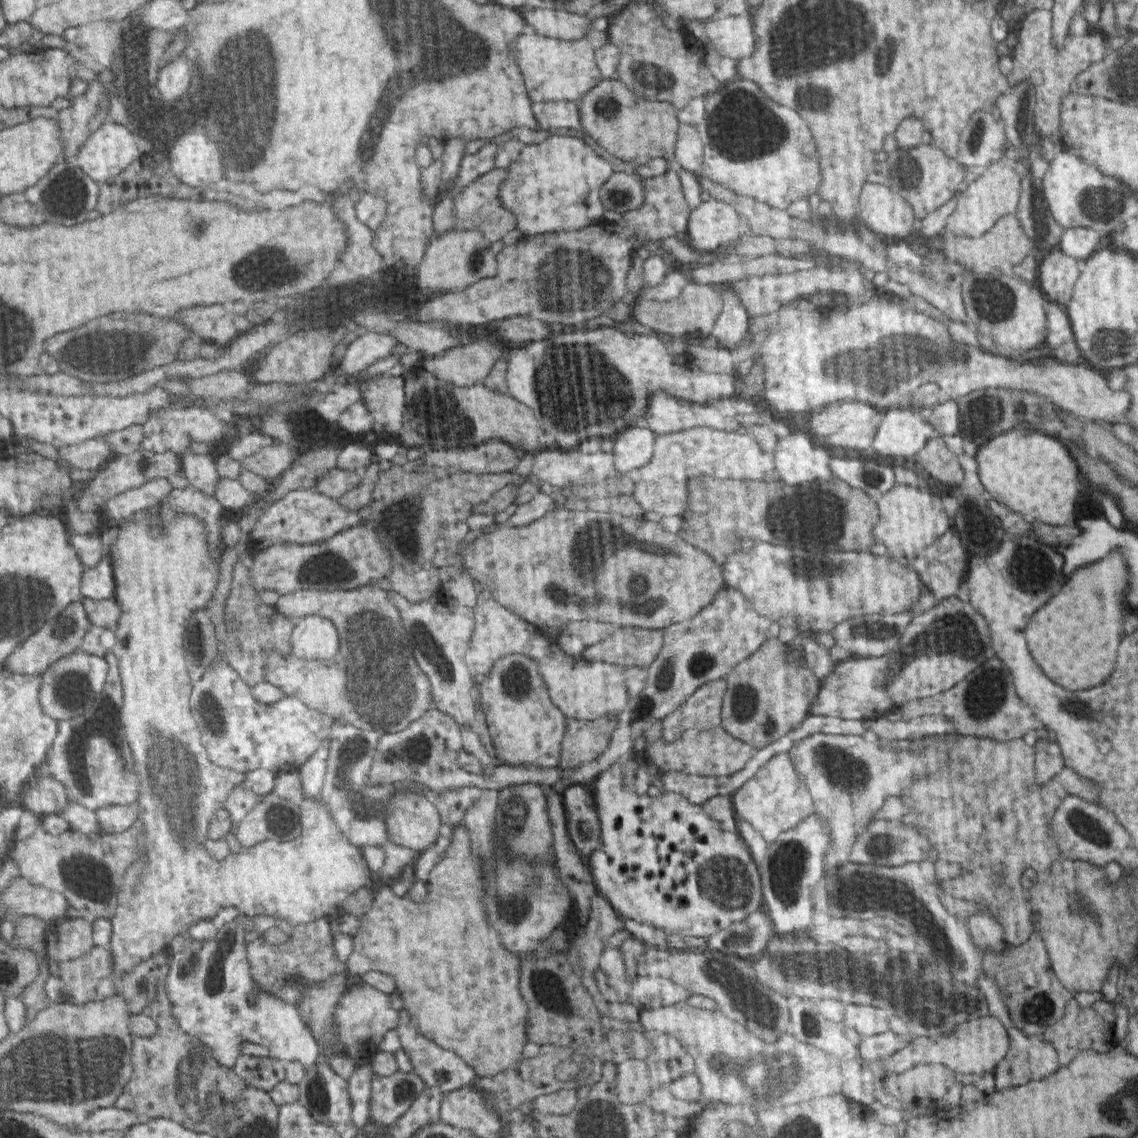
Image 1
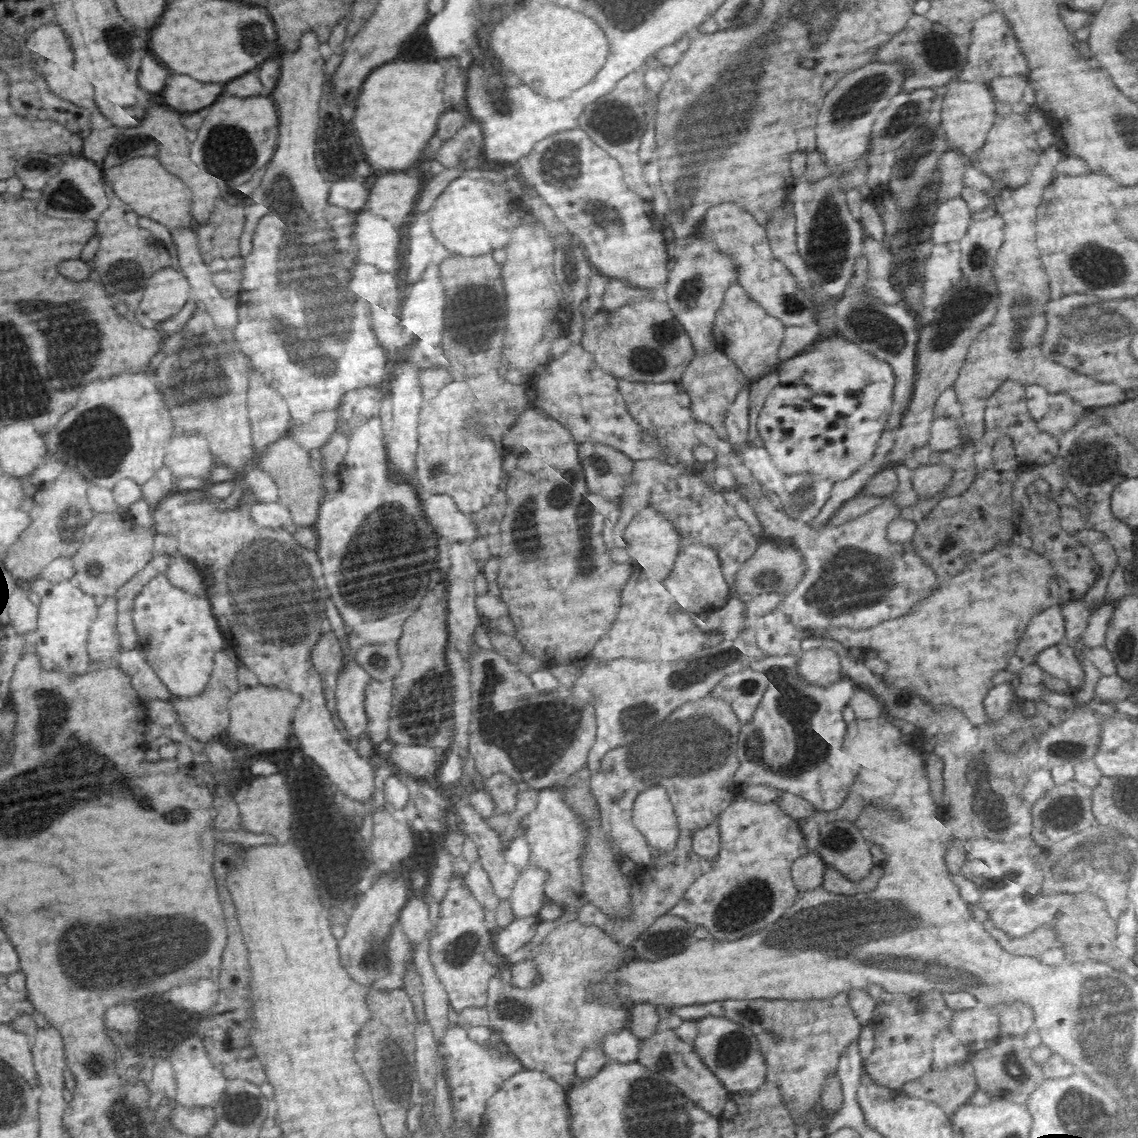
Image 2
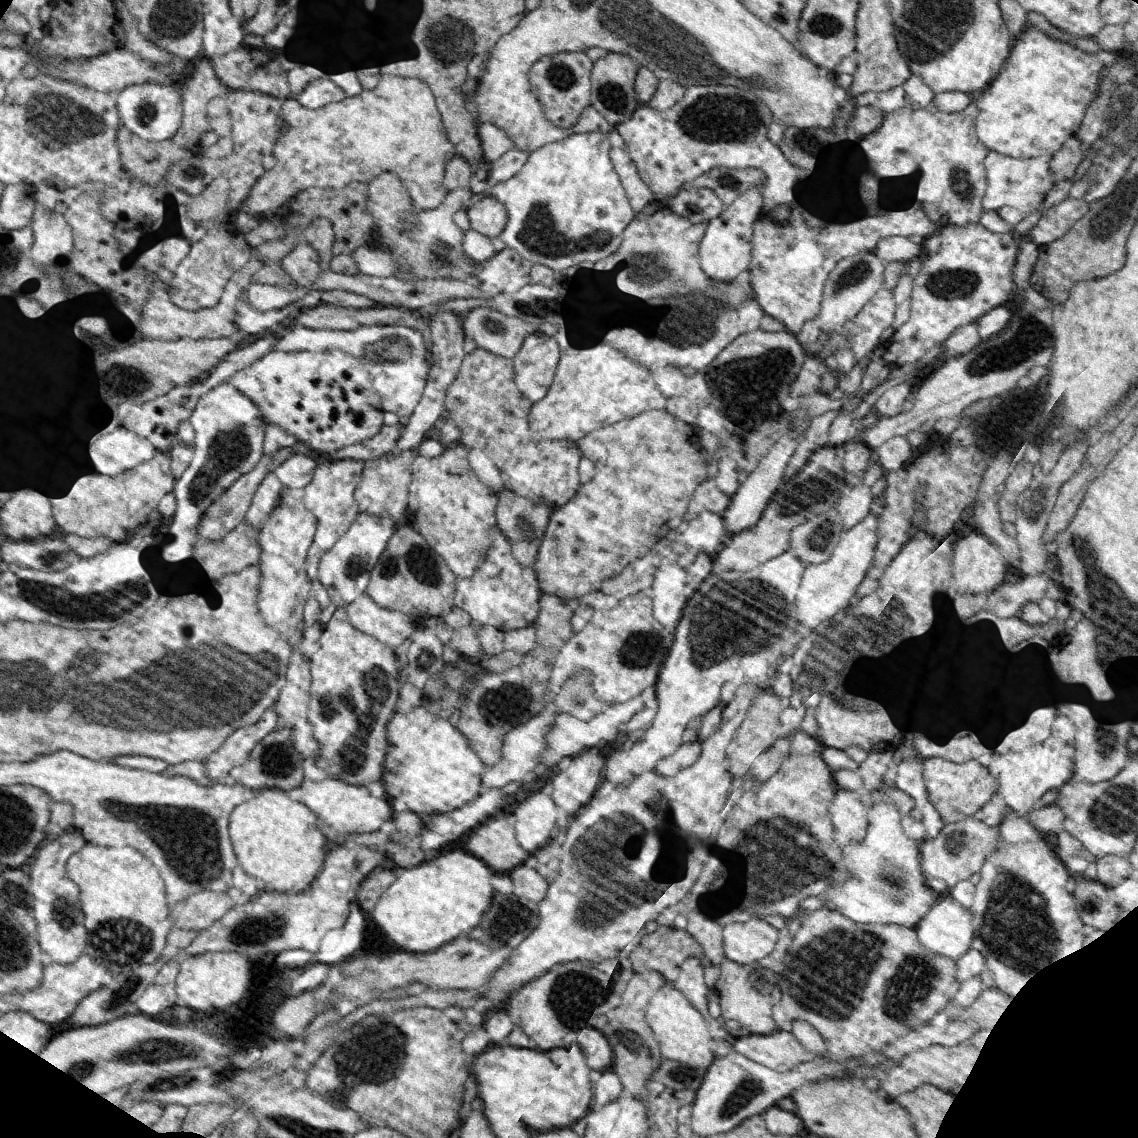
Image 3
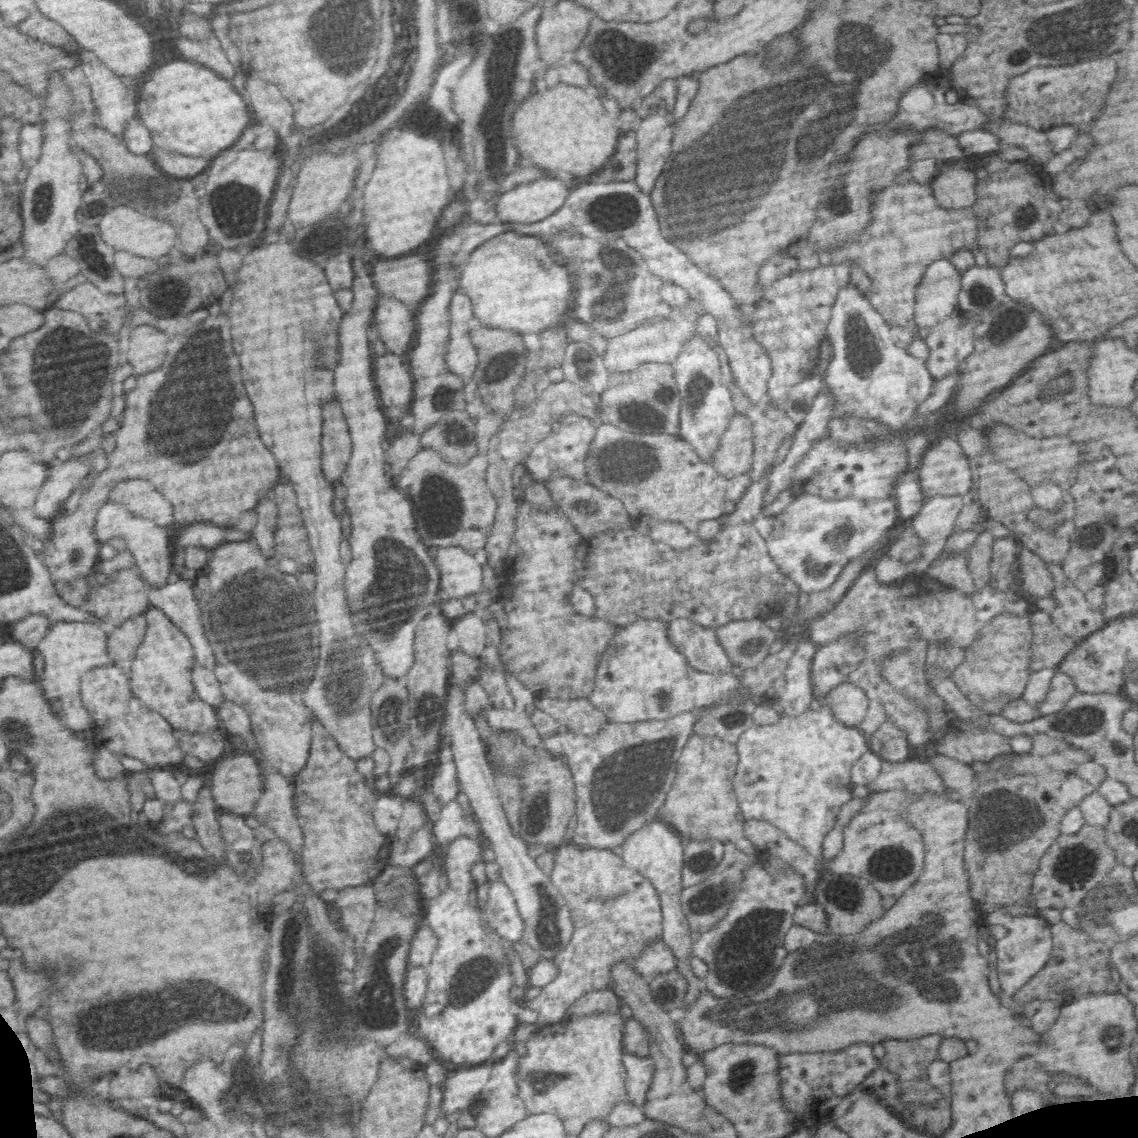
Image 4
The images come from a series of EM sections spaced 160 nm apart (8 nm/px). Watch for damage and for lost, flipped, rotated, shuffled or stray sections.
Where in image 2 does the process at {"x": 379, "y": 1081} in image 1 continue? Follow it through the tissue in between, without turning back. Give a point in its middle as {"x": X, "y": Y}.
{"x": 1059, "y": 661}

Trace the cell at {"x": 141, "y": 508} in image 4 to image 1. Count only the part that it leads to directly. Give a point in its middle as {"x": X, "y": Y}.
{"x": 712, "y": 223}

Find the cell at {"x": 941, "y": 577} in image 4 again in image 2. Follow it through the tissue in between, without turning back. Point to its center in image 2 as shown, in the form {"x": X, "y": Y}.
{"x": 926, "y": 481}

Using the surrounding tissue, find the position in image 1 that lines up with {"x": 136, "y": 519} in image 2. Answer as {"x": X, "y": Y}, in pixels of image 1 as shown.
{"x": 658, "y": 154}

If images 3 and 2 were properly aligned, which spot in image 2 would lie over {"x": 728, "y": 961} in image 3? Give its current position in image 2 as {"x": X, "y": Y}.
{"x": 164, "y": 270}

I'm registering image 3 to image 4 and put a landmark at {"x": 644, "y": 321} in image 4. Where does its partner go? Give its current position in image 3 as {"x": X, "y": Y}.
{"x": 358, "y": 634}

